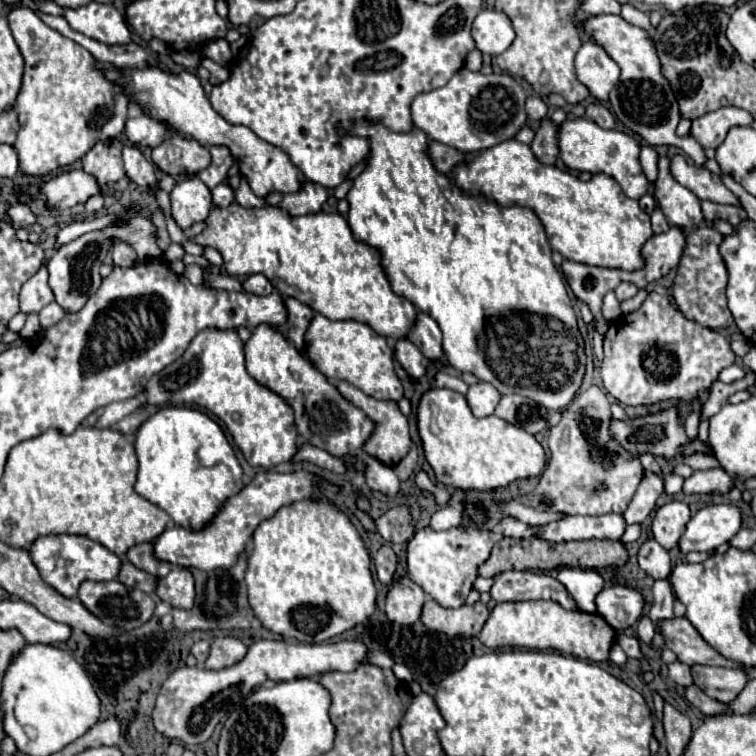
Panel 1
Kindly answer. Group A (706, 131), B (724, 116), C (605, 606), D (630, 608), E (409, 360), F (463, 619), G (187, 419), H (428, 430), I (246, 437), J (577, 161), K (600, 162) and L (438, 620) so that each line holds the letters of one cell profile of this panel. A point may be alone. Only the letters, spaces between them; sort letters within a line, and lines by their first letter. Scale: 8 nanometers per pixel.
A B
C D
E
F L
G
H
I
J K

